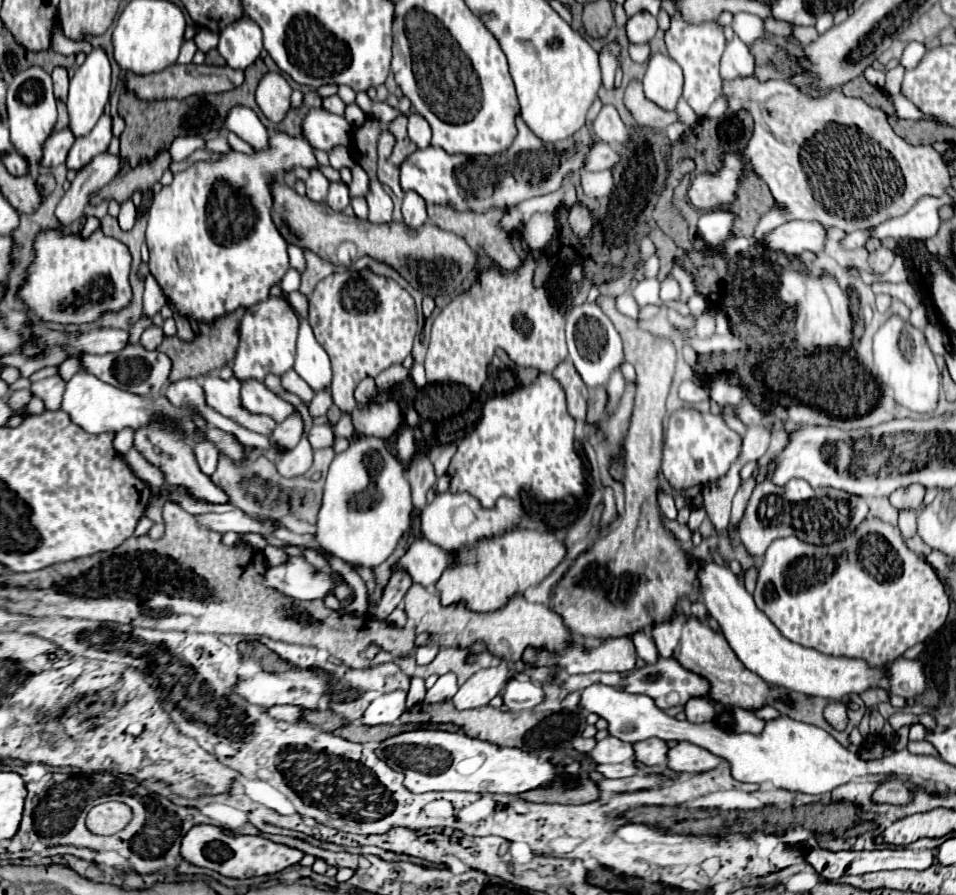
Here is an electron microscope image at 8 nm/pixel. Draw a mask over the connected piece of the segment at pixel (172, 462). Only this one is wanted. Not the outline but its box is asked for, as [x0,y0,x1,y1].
[134,423,230,505]

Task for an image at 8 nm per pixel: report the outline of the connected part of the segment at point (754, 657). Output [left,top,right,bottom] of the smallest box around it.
[698,563,926,701]

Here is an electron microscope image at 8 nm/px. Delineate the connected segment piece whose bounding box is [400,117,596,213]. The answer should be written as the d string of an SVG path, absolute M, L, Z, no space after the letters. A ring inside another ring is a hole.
M518 117L516 119L516 127L518 127L518 135L514 139L514 143L498 153L498 155L476 155L476 157L468 157L468 155L448 155L442 149L436 147L426 147L426 149L418 149L414 151L400 167L400 185L404 191L412 189L418 195L422 195L426 199L426 203L436 203L436 205L452 205L458 211L476 211L476 213L484 213L488 209L508 209L514 207L526 199L532 197L540 197L540 195L548 195L558 191L558 187L562 185L564 177L568 173L576 173L584 167L586 155L590 151L590 147L596 143L596 135L582 127L580 131L574 133L570 147L566 147L564 143L554 143L550 149L542 143L542 139L538 139L528 127L526 123Z

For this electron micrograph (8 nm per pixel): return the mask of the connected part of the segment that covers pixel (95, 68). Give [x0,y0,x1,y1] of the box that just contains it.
[66,47,110,137]

